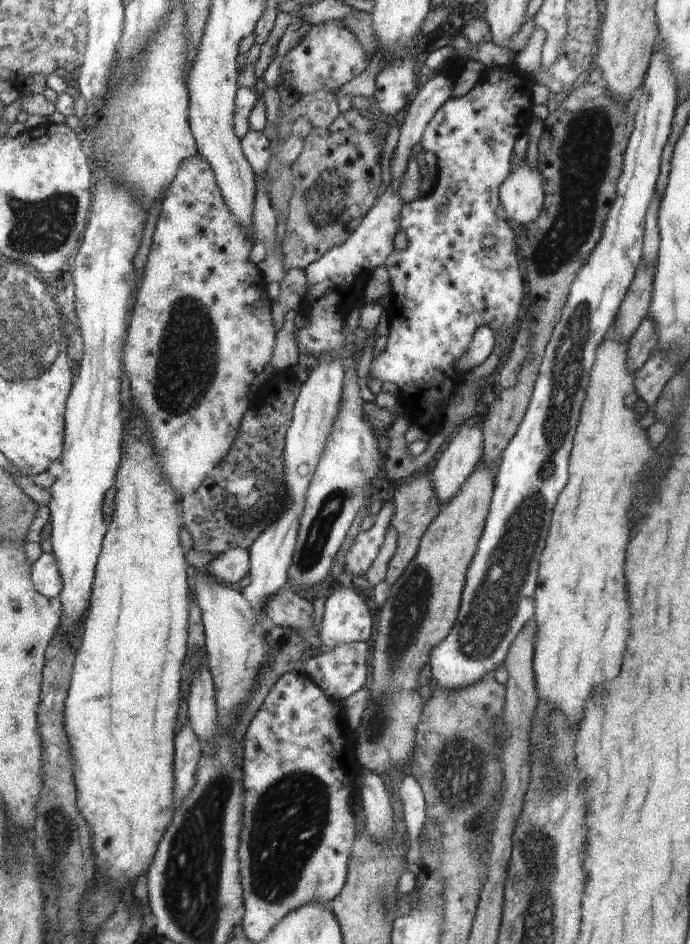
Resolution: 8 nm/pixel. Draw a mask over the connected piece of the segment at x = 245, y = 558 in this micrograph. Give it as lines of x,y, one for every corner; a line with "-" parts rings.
236,547
220,553
205,566
206,572
220,584
240,582
250,570
250,555
247,550

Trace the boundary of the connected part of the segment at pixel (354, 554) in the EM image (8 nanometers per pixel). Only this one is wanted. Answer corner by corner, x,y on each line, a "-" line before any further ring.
393,501
383,504
374,516
373,526
367,531
360,531
354,538
353,544
344,556
343,570
346,574
356,578
365,577
384,542
386,528
391,524
394,509

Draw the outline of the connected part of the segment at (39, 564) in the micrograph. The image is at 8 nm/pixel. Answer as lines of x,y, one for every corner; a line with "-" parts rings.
42,553
35,560
33,568
33,581
39,593
46,598
57,598
64,587
61,569
58,568
57,556
54,553

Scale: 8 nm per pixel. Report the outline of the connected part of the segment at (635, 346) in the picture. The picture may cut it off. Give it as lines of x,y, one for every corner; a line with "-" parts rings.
646,316
632,338
628,340
628,358
626,368
636,373
637,370
647,361
647,358
656,350
658,344
658,332
656,324
650,316

